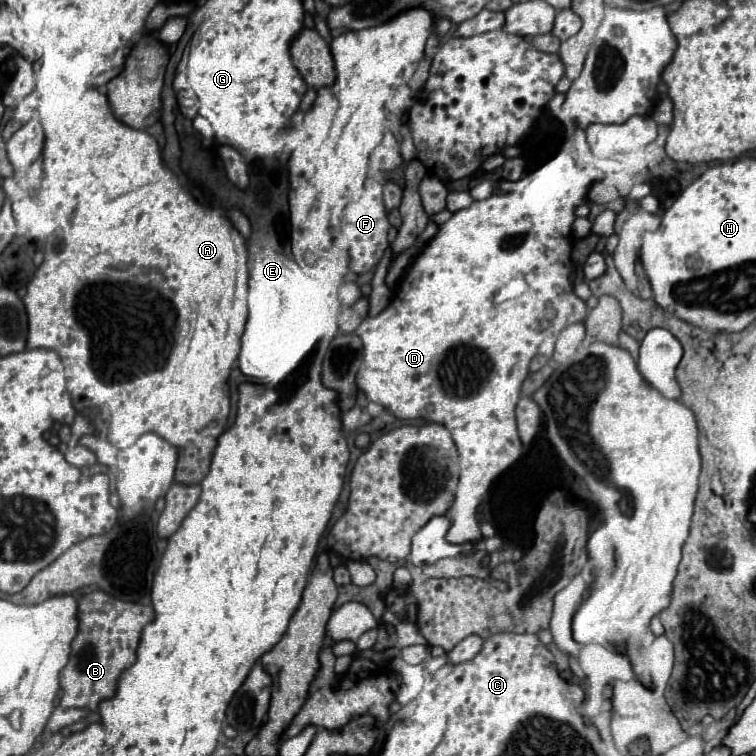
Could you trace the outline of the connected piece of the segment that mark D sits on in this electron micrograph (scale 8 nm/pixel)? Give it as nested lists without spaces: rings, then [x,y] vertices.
[[[560,152],[560,158],[552,158],[550,162],[546,162],[538,170],[526,174],[518,182],[500,182],[500,188],[508,190],[508,192],[502,196],[490,196],[486,200],[472,202],[472,206],[458,210],[448,222],[444,222],[438,228],[438,234],[430,240],[428,248],[414,260],[406,278],[400,282],[394,302],[378,316],[366,316],[364,322],[356,330],[356,334],[360,334],[360,338],[364,342],[364,360],[356,374],[356,384],[360,390],[366,392],[368,400],[382,404],[386,410],[390,410],[396,418],[402,418],[402,420],[424,418],[428,422],[438,422],[448,428],[448,432],[452,434],[452,438],[456,442],[456,448],[460,452],[460,480],[458,480],[454,504],[448,514],[450,528],[446,532],[446,540],[450,544],[476,544],[478,540],[482,540],[482,530],[480,530],[480,522],[478,522],[478,506],[484,502],[484,496],[490,490],[492,482],[522,456],[522,442],[520,442],[520,436],[516,430],[514,408],[516,408],[516,402],[520,400],[520,386],[522,386],[524,378],[528,376],[530,360],[538,354],[550,359],[558,334],[566,326],[584,320],[588,314],[586,302],[582,302],[574,294],[568,276],[572,272],[570,250],[572,250],[572,222],[576,218],[574,208],[578,204],[586,202],[586,192],[588,192],[590,184],[598,178],[604,178],[604,174],[598,168],[578,166],[576,160],[570,156],[570,152]]]

